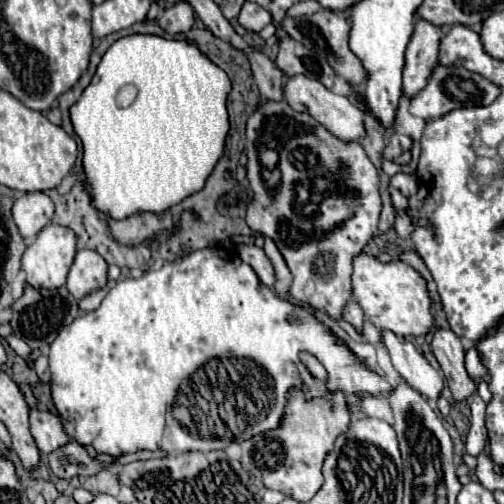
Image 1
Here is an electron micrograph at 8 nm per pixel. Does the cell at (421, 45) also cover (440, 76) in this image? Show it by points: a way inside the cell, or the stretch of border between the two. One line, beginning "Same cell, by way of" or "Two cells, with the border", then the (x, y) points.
Two cells, with the border (410, 98), (425, 88), (425, 85), (427, 84), (427, 79), (429, 78), (431, 71), (435, 68), (435, 65), (437, 65), (438, 62)

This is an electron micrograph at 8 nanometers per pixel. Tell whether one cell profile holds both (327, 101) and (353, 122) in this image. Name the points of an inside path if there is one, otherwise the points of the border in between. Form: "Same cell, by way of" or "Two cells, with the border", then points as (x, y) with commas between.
Same cell, by way of (344, 123)

